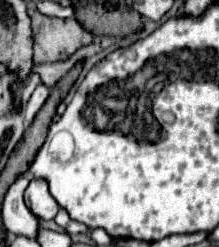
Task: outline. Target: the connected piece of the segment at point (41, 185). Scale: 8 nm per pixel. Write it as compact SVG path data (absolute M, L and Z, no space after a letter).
M31 180L25 190L25 204L41 220L53 220L59 212L59 204L49 194L49 186L45 180Z

